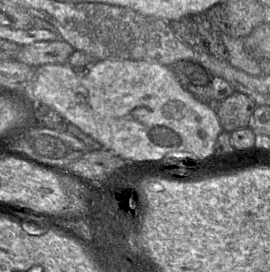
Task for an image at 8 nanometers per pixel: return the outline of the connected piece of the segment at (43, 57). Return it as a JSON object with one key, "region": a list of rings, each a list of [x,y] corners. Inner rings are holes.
{"region":[[[65,40],[39,41],[22,46],[16,60],[38,68],[46,64],[64,64],[75,49]]]}

